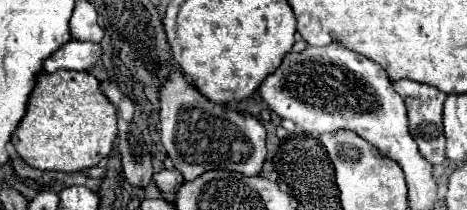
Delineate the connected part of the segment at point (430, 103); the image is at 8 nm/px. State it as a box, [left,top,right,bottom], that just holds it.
[392,79,446,165]

